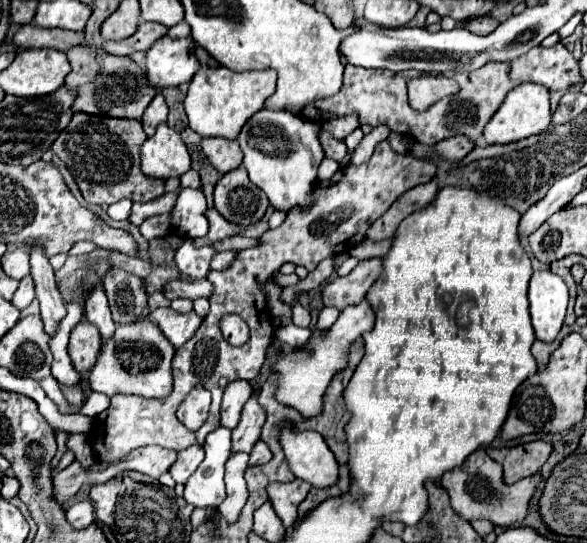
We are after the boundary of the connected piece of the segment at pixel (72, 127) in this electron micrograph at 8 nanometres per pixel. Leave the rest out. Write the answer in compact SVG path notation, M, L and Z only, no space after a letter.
M73 114L67 128L53 142L51 150L67 164L83 198L91 204L115 204L123 198L133 202L149 202L165 194L165 182L147 178L141 172L139 150L147 136L139 120L119 118L91 118L87 114Z

